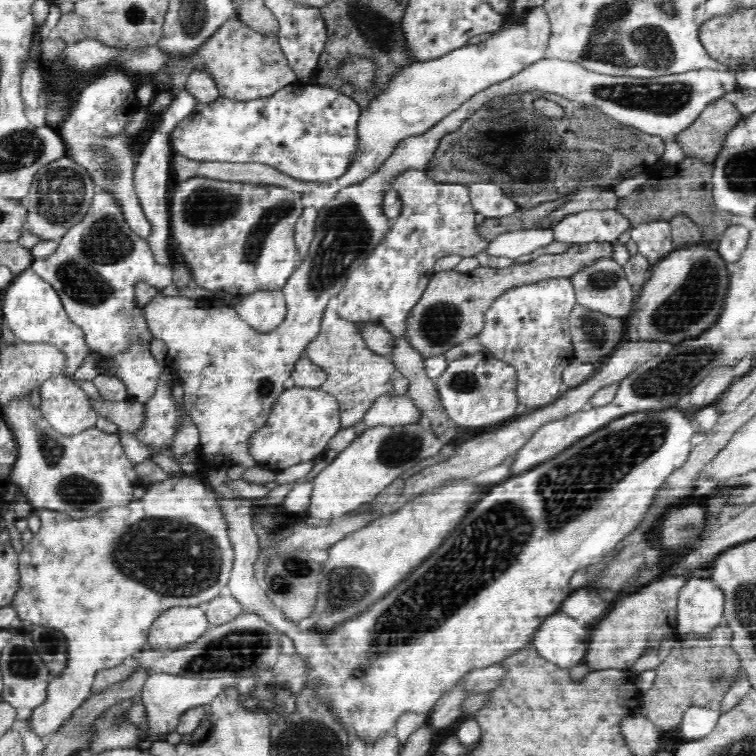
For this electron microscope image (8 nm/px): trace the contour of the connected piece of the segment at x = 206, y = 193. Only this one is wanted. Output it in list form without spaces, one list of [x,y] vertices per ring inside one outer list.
[[[193,177],[178,184],[169,204],[171,246],[176,260],[189,267],[197,286],[229,292],[234,297],[264,289],[283,290],[298,266],[295,226],[302,216],[302,193],[280,185],[256,185]]]

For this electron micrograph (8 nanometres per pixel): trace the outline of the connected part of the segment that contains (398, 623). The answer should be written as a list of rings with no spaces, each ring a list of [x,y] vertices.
[[[675,407],[636,412],[614,420],[556,458],[492,488],[408,580],[398,584],[370,610],[338,624],[336,630],[328,630],[328,636],[312,630],[299,631],[297,623],[272,603],[264,592],[263,583],[255,579],[254,563],[260,546],[252,529],[253,520],[248,520],[254,507],[252,499],[237,497],[234,498],[236,502],[228,502],[220,498],[234,547],[233,568],[227,585],[243,610],[255,612],[280,634],[293,640],[295,653],[300,654],[310,671],[309,679],[320,681],[316,696],[330,708],[336,723],[346,728],[351,736],[364,739],[366,745],[372,744],[381,735],[393,733],[405,713],[430,714],[435,702],[468,672],[493,666],[509,653],[525,648],[545,618],[556,613],[563,600],[572,594],[568,583],[572,574],[617,550],[622,539],[642,520],[666,478],[689,458],[697,440],[699,424],[686,411]]]

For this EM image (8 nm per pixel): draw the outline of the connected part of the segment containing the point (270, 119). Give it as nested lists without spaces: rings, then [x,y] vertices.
[[[297,80],[287,87],[281,88],[278,92],[268,97],[256,98],[256,100],[230,100],[228,97],[218,97],[210,104],[198,104],[195,111],[187,119],[178,123],[178,126],[171,132],[171,147],[175,153],[180,153],[190,160],[198,161],[218,161],[218,162],[261,162],[269,164],[278,171],[288,174],[288,176],[302,182],[328,183],[333,182],[351,167],[351,160],[355,158],[355,152],[359,150],[358,122],[360,116],[360,106],[352,97],[338,92],[336,89],[325,87],[324,85],[312,85]]]

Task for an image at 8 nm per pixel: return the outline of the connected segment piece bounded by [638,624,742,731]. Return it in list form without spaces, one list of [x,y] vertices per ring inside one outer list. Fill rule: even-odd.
[[[720,624],[710,634],[688,633],[680,637],[679,649],[674,650],[660,666],[650,690],[638,702],[639,713],[650,720],[661,731],[679,729],[684,714],[690,706],[701,706],[719,710],[724,696],[739,680],[742,662],[731,646],[732,631],[726,624]],[[680,654],[680,658],[678,658]]]

